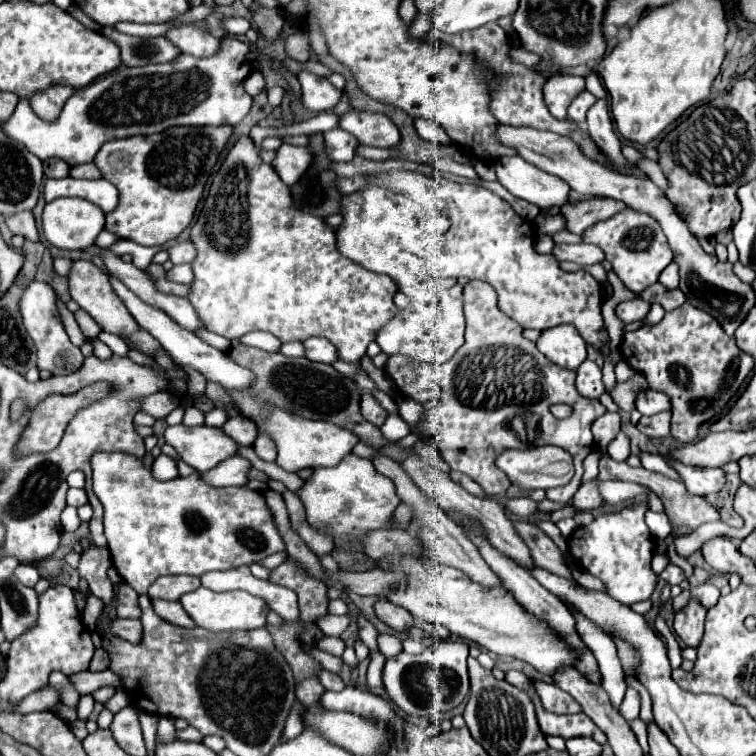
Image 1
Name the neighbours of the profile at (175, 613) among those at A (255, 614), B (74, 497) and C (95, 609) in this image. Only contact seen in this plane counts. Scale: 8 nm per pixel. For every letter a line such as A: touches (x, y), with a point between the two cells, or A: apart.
A: touches (186, 613)
B: apart
C: apart

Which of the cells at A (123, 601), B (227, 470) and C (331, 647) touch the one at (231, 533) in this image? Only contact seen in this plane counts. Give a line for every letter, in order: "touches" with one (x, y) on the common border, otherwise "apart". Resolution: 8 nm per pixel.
A: touches (130, 586)
B: touches (220, 486)
C: apart

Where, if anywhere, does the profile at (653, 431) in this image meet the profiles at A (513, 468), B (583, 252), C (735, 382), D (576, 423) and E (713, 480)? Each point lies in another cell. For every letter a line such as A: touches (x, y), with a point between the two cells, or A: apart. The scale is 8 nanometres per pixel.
A: apart
B: apart
C: touches (670, 424)
D: apart
E: apart

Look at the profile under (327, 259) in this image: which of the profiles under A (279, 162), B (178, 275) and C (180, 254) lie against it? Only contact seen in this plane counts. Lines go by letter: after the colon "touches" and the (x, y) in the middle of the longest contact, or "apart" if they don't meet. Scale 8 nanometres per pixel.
A: touches (279, 175)
B: touches (193, 273)
C: touches (195, 249)

